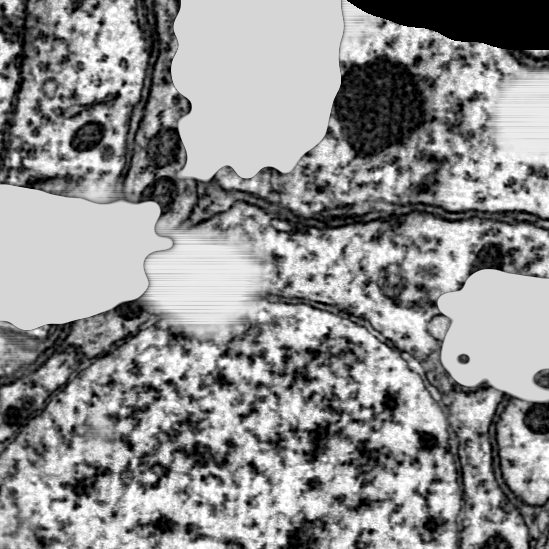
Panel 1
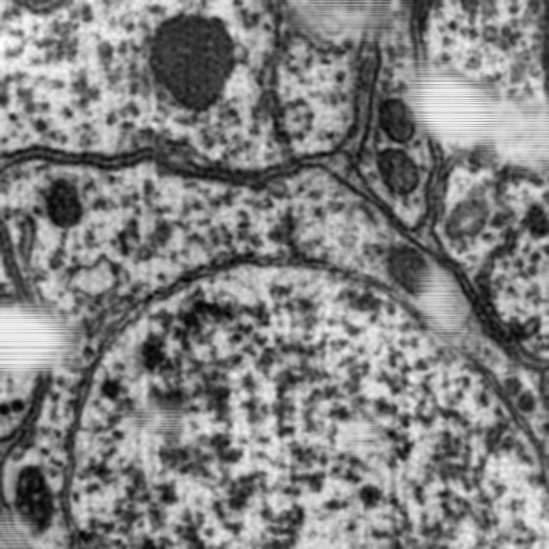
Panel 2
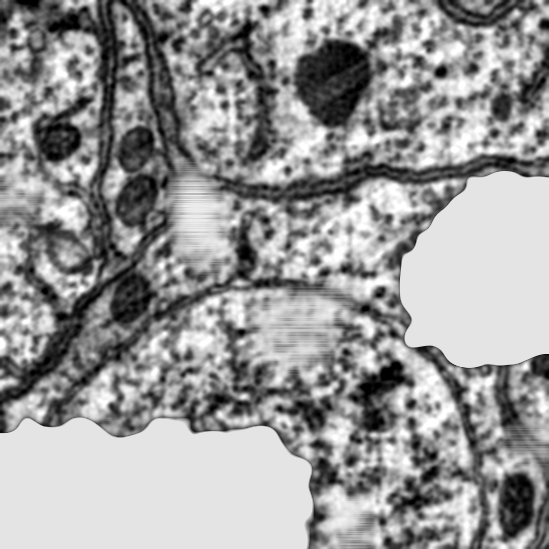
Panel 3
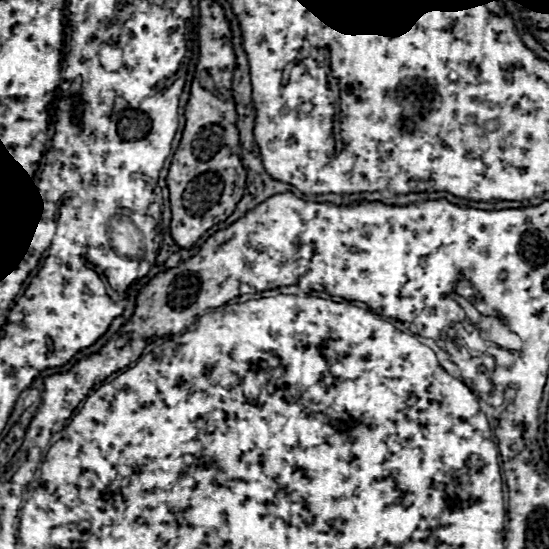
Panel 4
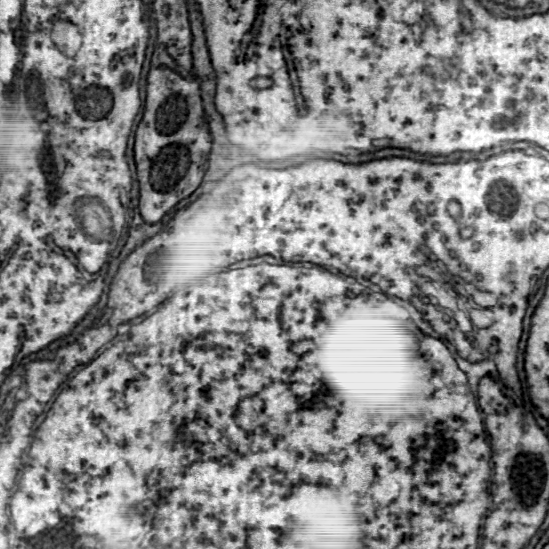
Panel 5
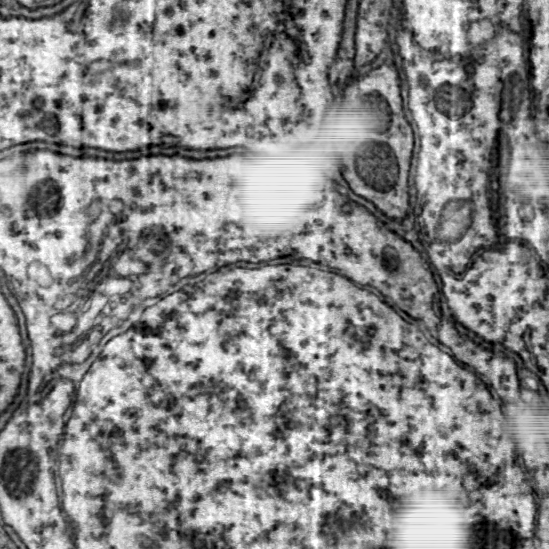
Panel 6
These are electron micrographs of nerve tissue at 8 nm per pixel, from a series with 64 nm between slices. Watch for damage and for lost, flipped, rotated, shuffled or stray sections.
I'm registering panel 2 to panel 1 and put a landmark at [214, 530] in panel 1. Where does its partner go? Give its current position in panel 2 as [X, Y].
[315, 497]

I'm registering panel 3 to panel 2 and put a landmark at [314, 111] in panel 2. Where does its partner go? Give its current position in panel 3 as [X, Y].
[215, 138]

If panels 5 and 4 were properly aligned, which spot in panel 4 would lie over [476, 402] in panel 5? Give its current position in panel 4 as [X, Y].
[495, 447]

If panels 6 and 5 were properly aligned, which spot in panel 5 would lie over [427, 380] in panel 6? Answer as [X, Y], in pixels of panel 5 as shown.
[121, 380]

